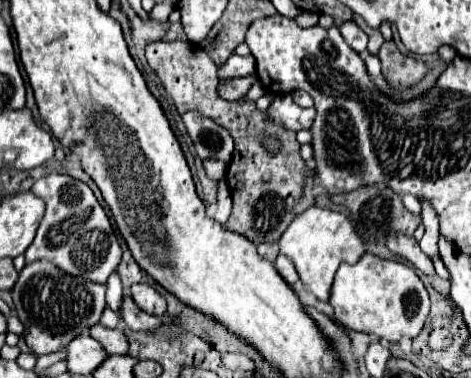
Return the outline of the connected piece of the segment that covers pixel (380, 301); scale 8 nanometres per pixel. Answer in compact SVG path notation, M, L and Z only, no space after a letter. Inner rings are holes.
M370 253L362 255L354 265L342 263L338 267L330 291L330 305L344 327L374 333L376 337L394 343L400 337L416 337L430 311L428 291L412 267L398 261L386 261Z

